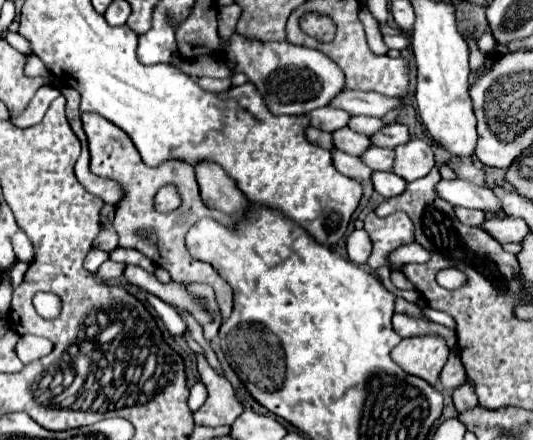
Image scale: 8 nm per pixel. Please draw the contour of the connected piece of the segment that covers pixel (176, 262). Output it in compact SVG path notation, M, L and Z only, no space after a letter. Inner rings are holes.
M83 112L81 120L83 120L87 140L89 140L91 170L99 176L117 180L125 188L125 196L123 196L121 204L117 206L115 218L113 218L113 228L119 234L119 246L135 248L135 250L143 252L147 258L153 260L153 264L169 270L169 274L175 282L207 282L207 284L211 284L215 288L221 314L223 314L223 318L227 318L231 314L231 306L233 306L231 286L215 272L215 268L211 264L199 262L189 256L189 252L185 248L185 234L191 228L191 224L195 224L197 220L201 220L205 216L215 218L225 226L229 226L233 222L231 216L223 216L223 212L207 208L203 204L203 200L199 196L195 170L191 164L187 164L183 160L167 160L155 168L147 168L147 164L143 164L141 156L139 156L137 148L133 146L133 142L129 140L129 136L121 128L117 128L115 124L111 124L103 116L91 114L91 112ZM163 184L175 184L179 188L181 198L183 198L181 208L177 208L171 214L159 214L153 208L153 198ZM137 230L149 230L151 236L139 236Z

